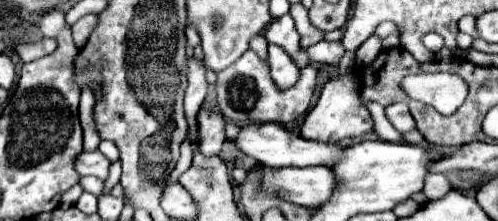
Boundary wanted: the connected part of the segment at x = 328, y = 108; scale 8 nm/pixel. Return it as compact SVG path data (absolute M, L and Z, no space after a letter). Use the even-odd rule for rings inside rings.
M352 73L342 75L338 79L330 79L322 89L322 99L318 99L316 107L306 115L300 135L310 141L322 141L322 143L336 143L344 137L358 137L364 133L370 133L374 127L372 117L366 107L360 105L358 99L358 83Z

